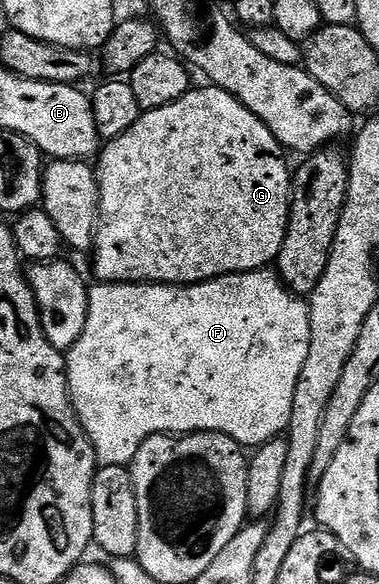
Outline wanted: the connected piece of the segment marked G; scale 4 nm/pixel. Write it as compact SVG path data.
M214 85L196 86L190 91L186 91L181 97L177 97L177 101L173 101L169 105L161 105L161 109L153 109L152 111L142 112L139 120L129 129L125 129L125 133L121 133L121 137L116 139L108 139L102 144L101 150L98 152L97 160L94 164L95 180L99 186L99 224L95 226L95 246L93 248L93 256L95 255L95 279L100 283L173 283L176 285L186 285L189 283L204 283L210 279L216 279L222 275L236 275L237 273L245 273L246 271L262 271L270 268L272 264L278 260L281 253L281 245L285 241L285 233L287 232L287 222L291 216L291 181L293 178L292 168L287 168L287 163L283 160L285 156L285 148L279 144L277 137L273 137L273 133L267 126L260 121L254 113L246 107L241 101L237 101L237 97L233 97L227 91L222 91L220 87Z

